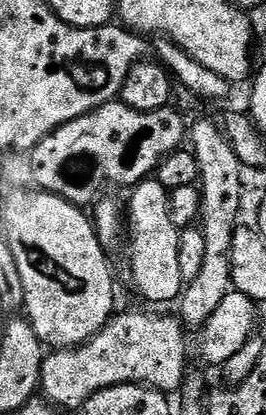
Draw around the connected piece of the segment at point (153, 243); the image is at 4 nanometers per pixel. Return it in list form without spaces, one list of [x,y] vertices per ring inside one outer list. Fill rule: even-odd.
[[[157,179],[142,181],[130,190],[131,202],[125,205],[125,221],[129,226],[129,241],[131,237],[131,277],[139,288],[139,293],[147,301],[171,301],[182,294],[185,282],[181,275],[179,259],[180,229],[171,218],[171,195],[168,189]]]

